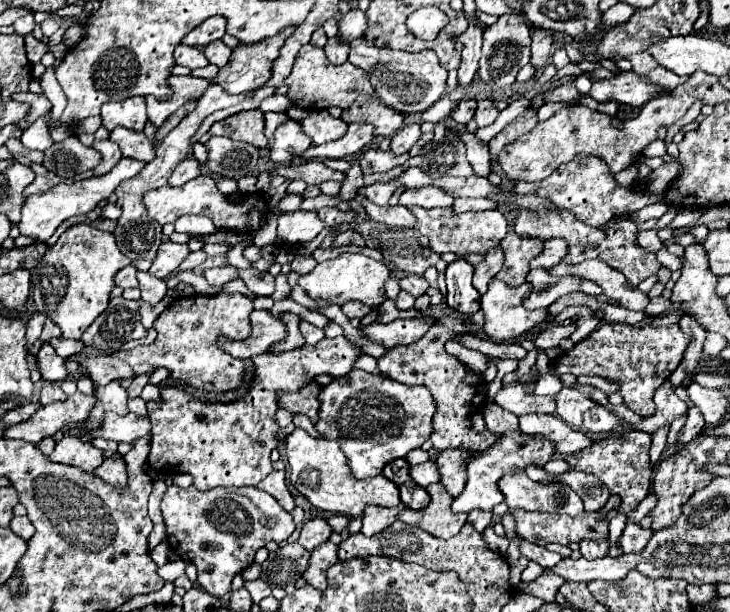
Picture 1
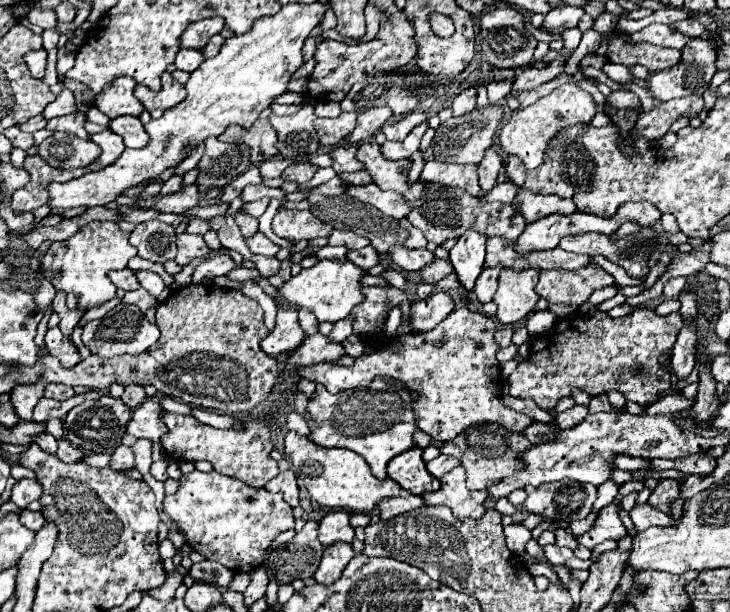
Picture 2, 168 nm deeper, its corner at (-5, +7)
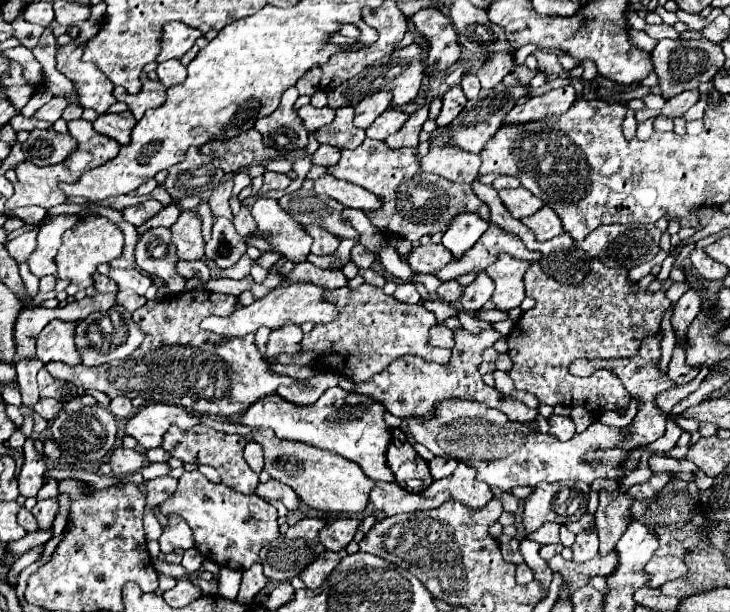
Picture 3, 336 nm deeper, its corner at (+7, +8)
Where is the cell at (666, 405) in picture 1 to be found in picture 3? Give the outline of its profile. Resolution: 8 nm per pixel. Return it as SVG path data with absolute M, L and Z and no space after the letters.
M688 289L676 303L674 303L674 311L672 311L672 327L676 333L676 343L684 343L686 341L686 331L690 327L690 323L694 321L694 317L700 313L700 297L696 291Z

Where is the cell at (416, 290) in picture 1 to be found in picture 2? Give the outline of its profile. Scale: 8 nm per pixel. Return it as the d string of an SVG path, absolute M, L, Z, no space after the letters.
M434 258L428 266L424 266L420 270L420 276L422 276L424 282L436 284L436 282L440 282L444 276L448 276L452 272L454 272L454 268L452 268L452 262L448 258Z

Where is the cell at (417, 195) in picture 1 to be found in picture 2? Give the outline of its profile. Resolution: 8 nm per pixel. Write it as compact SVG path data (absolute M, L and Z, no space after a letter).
M426 162L422 170L422 180L438 182L444 186L458 186L464 188L472 196L480 196L478 184L478 164L448 164L448 162Z

